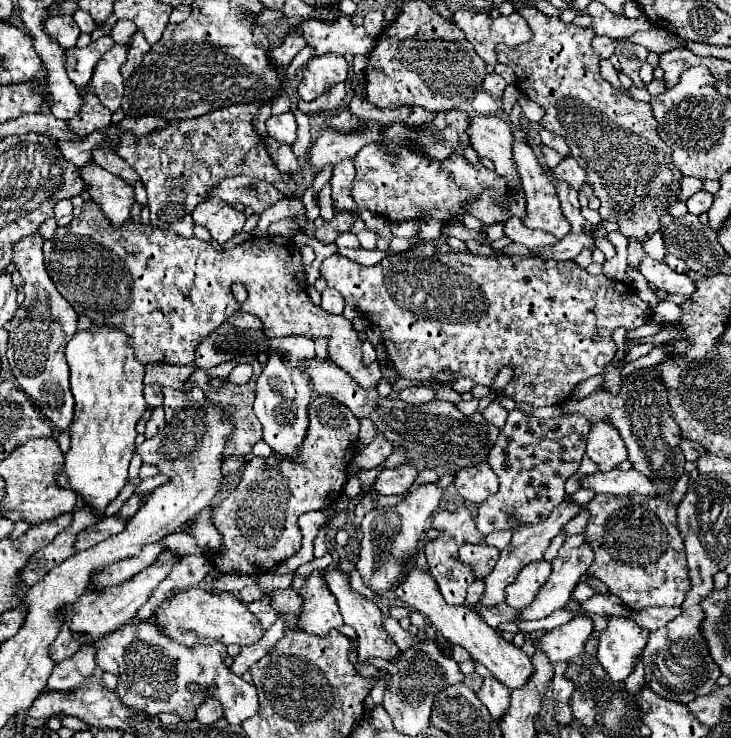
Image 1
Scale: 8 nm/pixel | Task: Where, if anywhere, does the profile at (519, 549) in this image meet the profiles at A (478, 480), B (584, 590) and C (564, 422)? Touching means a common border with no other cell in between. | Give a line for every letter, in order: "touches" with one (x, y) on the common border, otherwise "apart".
A: apart
B: apart
C: touches (541, 520)

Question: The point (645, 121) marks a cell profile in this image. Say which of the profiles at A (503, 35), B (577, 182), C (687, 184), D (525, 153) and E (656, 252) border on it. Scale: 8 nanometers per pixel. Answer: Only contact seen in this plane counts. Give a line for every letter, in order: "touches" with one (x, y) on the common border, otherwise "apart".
A: touches (517, 46)
B: touches (580, 166)
C: touches (680, 187)
D: apart
E: touches (651, 234)

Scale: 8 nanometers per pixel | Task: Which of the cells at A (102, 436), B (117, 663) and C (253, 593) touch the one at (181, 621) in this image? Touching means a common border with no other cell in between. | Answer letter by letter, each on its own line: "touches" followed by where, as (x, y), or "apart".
A: apart
B: touches (182, 643)
C: touches (241, 600)

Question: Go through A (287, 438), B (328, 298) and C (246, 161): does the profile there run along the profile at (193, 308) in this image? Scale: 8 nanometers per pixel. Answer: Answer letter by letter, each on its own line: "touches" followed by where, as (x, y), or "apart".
A: touches (293, 335)
B: touches (328, 311)
C: touches (169, 229)

